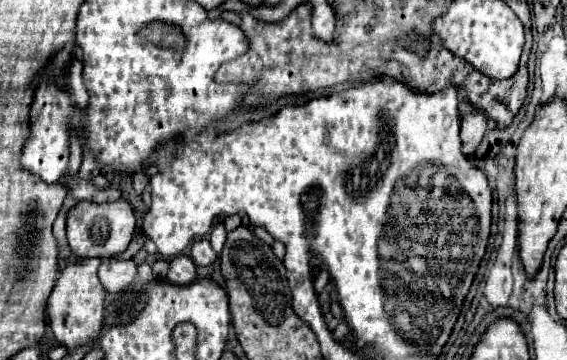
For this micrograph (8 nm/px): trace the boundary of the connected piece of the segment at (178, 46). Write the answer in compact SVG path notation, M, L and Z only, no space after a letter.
M153 22L144 25L136 33L140 39L146 39L158 47L172 49L176 53L184 53L186 49L186 35L178 25L172 23Z

